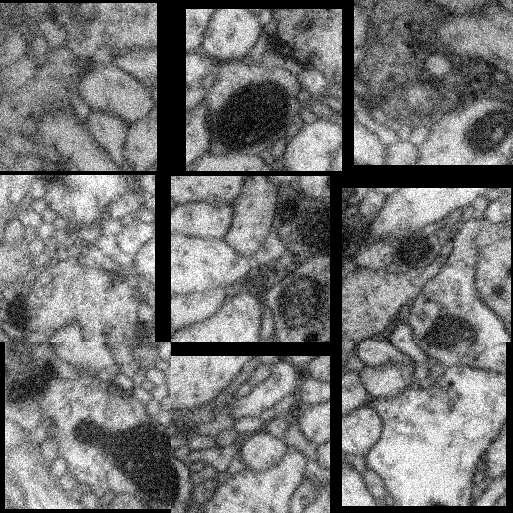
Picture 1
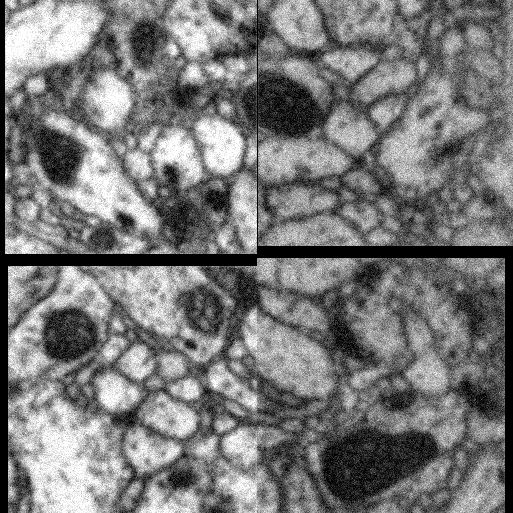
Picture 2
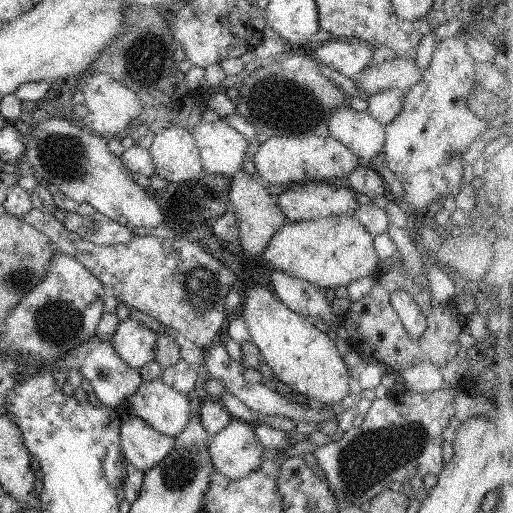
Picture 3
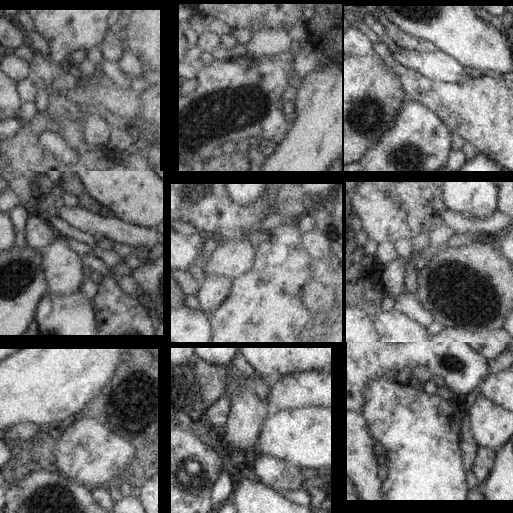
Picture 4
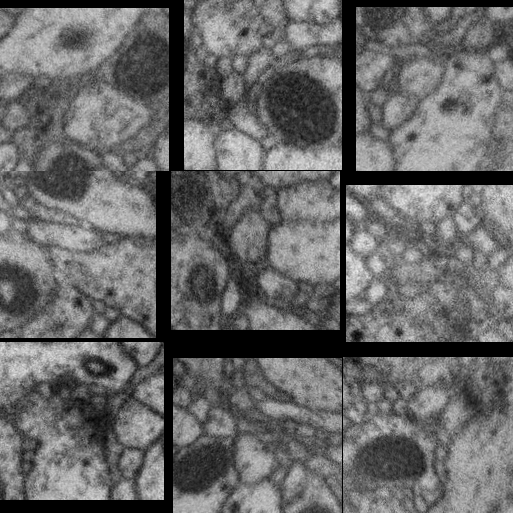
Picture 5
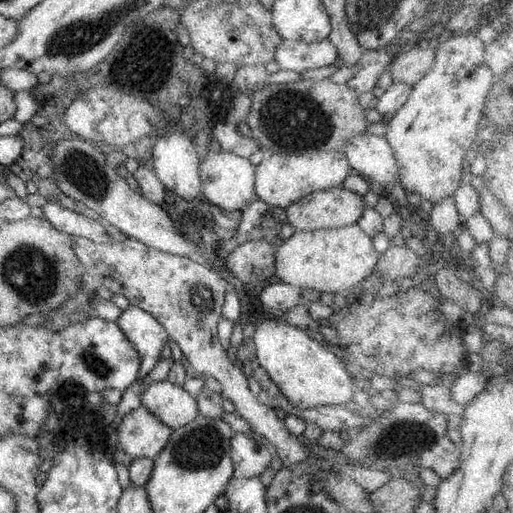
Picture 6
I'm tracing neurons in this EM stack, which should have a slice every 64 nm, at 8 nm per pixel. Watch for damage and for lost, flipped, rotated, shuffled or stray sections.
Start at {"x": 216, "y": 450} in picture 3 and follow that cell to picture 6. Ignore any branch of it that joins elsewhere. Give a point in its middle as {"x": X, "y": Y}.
{"x": 250, "y": 458}

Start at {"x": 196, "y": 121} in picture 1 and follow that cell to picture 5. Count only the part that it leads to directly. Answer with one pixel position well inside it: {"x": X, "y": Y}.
{"x": 372, "y": 162}

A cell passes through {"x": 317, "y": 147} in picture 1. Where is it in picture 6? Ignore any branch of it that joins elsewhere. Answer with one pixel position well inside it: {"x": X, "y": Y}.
{"x": 228, "y": 181}

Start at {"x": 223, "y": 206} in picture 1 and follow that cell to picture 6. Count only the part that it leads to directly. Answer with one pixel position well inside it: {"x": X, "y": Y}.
{"x": 329, "y": 208}

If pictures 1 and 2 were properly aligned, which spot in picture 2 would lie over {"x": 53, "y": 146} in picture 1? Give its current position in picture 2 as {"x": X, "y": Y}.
{"x": 440, "y": 125}

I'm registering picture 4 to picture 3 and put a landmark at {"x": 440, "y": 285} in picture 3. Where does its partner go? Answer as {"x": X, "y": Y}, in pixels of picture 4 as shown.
{"x": 94, "y": 124}

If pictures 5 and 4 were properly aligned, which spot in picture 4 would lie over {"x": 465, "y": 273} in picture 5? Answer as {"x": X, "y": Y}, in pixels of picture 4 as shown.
{"x": 107, "y": 102}

